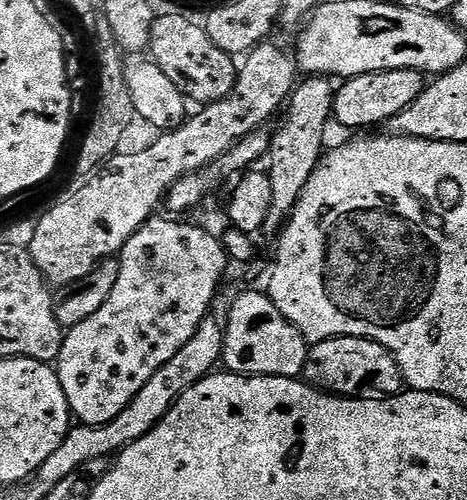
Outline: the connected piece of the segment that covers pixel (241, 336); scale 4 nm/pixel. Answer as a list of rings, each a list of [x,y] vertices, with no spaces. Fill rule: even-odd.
[[[266,292],[241,294],[225,316],[223,334],[222,364],[230,372],[249,377],[302,378],[309,342],[289,319],[285,319],[285,315],[281,315]]]

